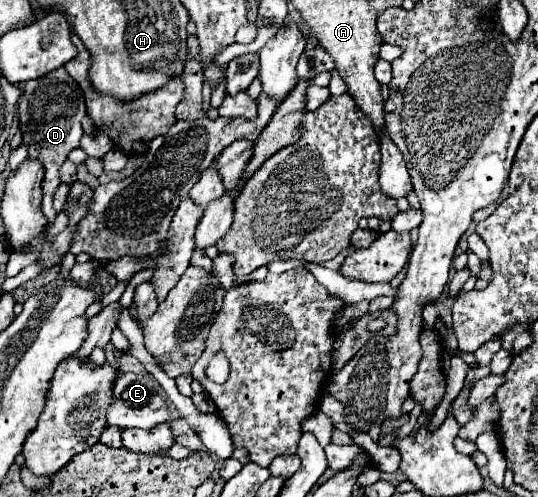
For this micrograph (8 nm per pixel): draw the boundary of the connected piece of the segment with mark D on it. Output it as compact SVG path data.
M61 67L51 71L41 79L27 81L23 87L23 95L19 99L19 121L23 131L23 143L29 145L29 157L43 161L45 179L43 179L43 213L49 223L55 221L57 213L53 209L53 195L61 185L59 169L65 163L67 155L79 147L79 139L83 135L81 119L87 115L83 91L77 81Z

